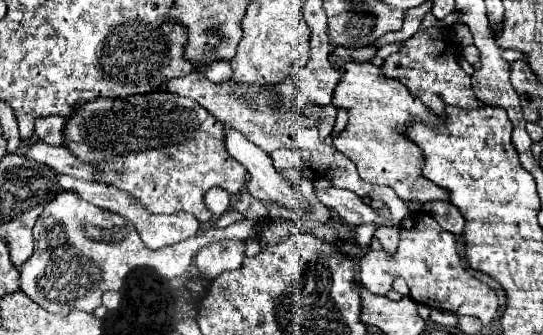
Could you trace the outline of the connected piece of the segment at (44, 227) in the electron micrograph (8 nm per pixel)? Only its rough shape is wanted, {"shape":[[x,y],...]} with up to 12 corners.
{"shape":[[61,192],[37,218],[21,290],[53,314],[93,312],[127,274],[171,280],[213,242],[205,228],[149,250],[129,220]]}

